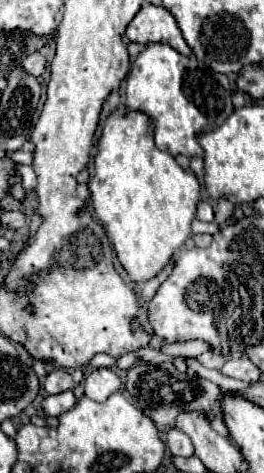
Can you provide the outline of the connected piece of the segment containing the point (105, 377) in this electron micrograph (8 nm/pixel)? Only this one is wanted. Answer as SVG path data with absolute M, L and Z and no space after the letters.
M95 369L85 379L85 395L93 401L105 401L109 395L121 389L121 379L113 369Z

